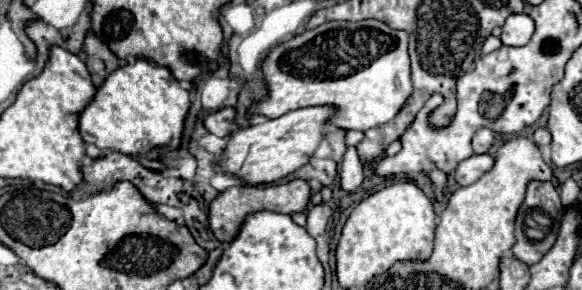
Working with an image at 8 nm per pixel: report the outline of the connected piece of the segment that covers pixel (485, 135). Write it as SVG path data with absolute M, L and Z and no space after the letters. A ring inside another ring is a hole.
M480 128L472 139L472 148L475 154L484 154L488 152L494 140L494 132L490 128Z

